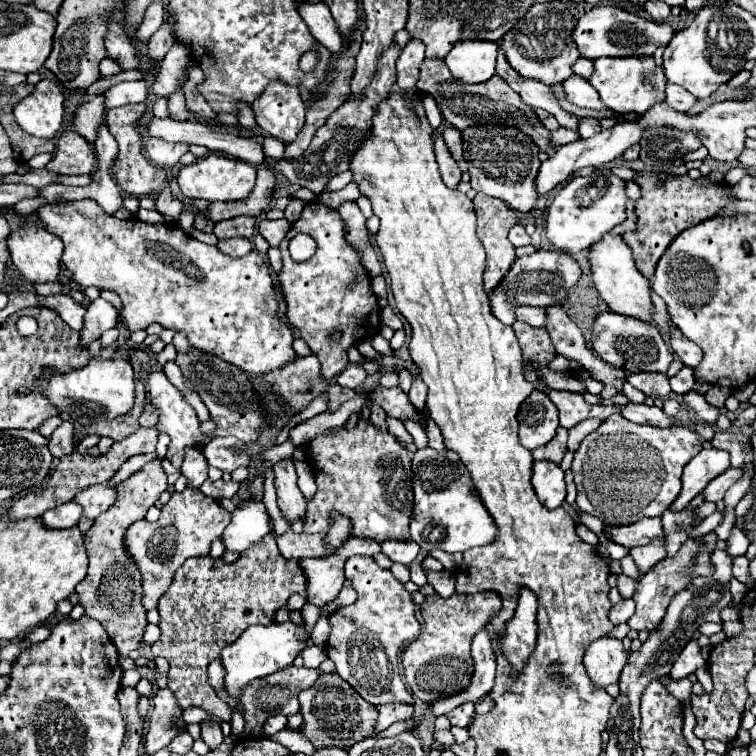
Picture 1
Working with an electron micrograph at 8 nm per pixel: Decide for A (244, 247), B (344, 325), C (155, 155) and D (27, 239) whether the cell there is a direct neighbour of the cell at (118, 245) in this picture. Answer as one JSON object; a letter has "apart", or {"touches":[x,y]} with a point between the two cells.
{"A":{"touches":[230,254]},"B":{"touches":[290,328]},"C":"apart","D":{"touches":[54,235]}}

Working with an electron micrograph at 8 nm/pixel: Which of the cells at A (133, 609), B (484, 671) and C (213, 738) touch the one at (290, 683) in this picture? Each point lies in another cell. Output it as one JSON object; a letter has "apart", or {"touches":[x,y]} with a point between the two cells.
{"A":"apart","B":"apart","C":"apart"}

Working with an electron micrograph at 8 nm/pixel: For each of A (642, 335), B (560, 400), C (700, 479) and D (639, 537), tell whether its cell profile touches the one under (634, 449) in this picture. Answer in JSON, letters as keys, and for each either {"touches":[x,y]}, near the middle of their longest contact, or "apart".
{"A":"apart","B":{"touches":[611,415]},"C":{"touches":[681,477]},"D":{"touches":[633,522]}}

